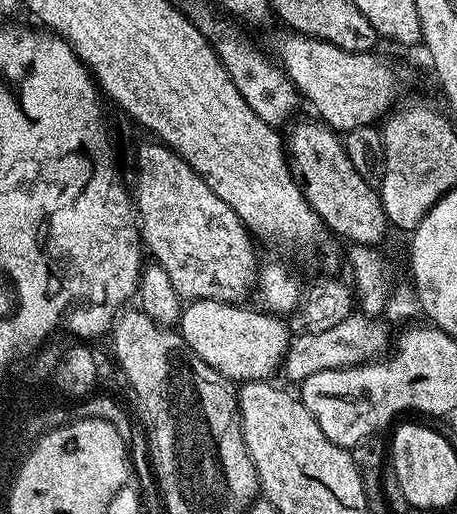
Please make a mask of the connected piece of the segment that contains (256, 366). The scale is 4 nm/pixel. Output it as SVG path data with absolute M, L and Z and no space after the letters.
M192 301L184 304L177 331L198 357L232 383L274 378L274 373L280 372L292 330L287 330L282 316L243 308L247 307L230 301Z

